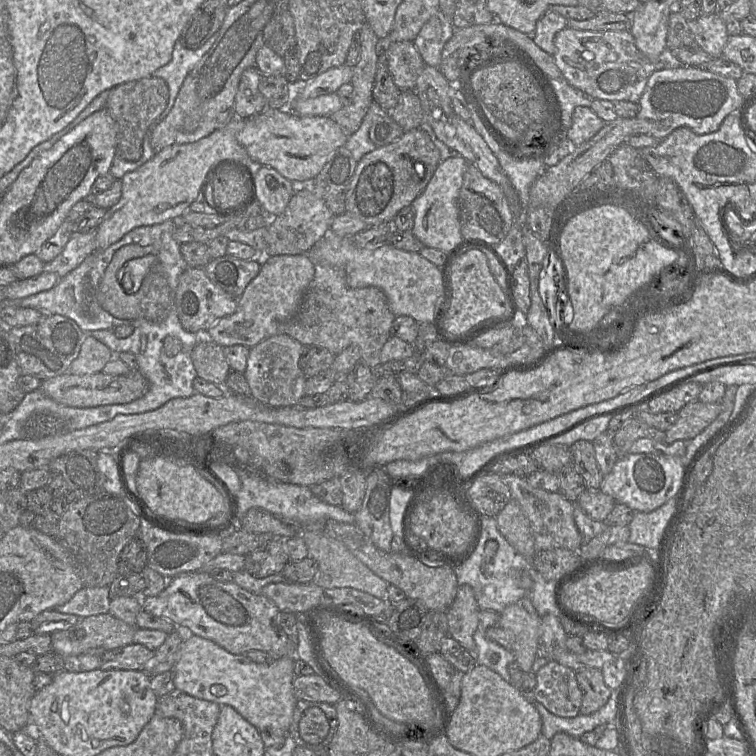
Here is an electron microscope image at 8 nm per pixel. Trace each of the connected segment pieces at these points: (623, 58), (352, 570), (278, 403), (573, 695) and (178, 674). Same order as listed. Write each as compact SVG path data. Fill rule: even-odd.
M565 27L556 33L554 37L555 53L553 55L554 62L562 73L563 78L574 88L580 90L591 99L609 100L609 101L630 101L638 103L646 87L647 81L651 74L655 71L669 68L677 68L683 66L683 64L675 57L673 57L671 51L667 48L666 43L666 57L660 61L650 61L636 46L633 35L630 30L606 30L606 31L589 31L589 30L577 30L570 27Z
M302 531L301 536L308 549L308 557L318 563L318 575L315 583L323 588L354 588L366 592L376 598L386 599L388 583L373 573L341 542L322 533Z
M285 333L268 337L249 348L244 376L251 396L261 404L274 408L293 406L305 395L306 375L299 365L303 345Z
M549 660L536 673L533 697L556 716L572 718L580 714L582 691L576 672L555 660Z
M186 635L179 651L179 657L171 671L177 690L218 705L229 705L259 731L281 730L288 734L297 704L293 687L294 660L294 656L286 656L274 659L271 663L258 664L246 655L228 652L211 640L197 635Z

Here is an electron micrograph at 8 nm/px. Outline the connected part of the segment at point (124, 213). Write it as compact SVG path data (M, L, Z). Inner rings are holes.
M235 117L226 126L197 142L168 146L136 170L124 175L119 201L107 209L96 228L96 251L106 249L134 228L161 224L182 216L203 190L208 174L218 164L234 162L254 172L262 167L252 161L237 140L245 120Z

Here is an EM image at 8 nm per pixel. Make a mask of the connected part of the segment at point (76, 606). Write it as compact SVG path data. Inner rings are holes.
M83 587L69 601L57 606L54 610L86 618L106 614L109 612L109 607L109 587Z

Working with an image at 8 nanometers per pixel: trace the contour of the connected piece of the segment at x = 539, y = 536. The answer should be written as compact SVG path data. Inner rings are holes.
M503 474L500 477L509 487L512 499L519 503L529 521L535 543L535 552L557 548L579 551L583 537L574 521L574 503L567 500L560 492L549 492L531 486L527 477L513 474Z

